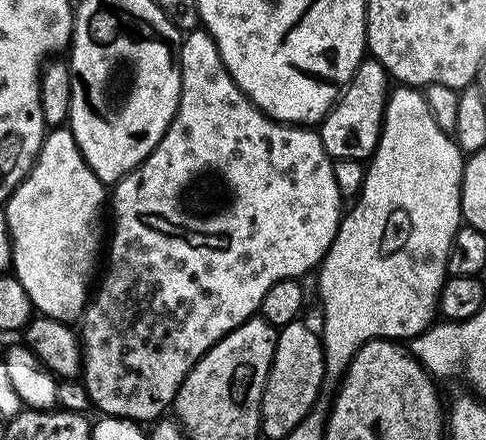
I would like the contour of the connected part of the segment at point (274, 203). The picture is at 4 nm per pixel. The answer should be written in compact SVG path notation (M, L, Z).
M203 28L194 29L183 34L182 40L178 46L178 60L180 62L180 102L176 108L176 117L170 123L170 127L166 131L166 135L162 135L162 139L154 147L154 151L150 156L141 163L137 169L125 175L121 181L116 182L110 193L110 213L112 209L112 242L107 242L106 257L108 253L108 270L104 273L104 278L99 278L98 284L95 286L94 292L91 294L90 300L84 306L82 314L82 322L84 326L79 327L78 336L82 342L82 384L88 390L89 399L93 406L101 409L101 414L109 417L128 417L130 420L137 423L145 423L144 421L155 422L161 416L160 412L164 408L171 406L176 399L176 393L180 389L180 385L186 379L186 375L198 363L198 359L210 347L214 347L219 341L224 338L230 331L234 331L241 325L243 321L249 321L251 317L257 316L262 299L266 295L266 291L270 291L270 287L274 287L274 283L279 281L290 281L293 279L303 278L303 273L308 273L317 268L320 262L323 261L328 248L332 245L332 240L336 238L336 232L340 226L342 216L342 198L338 191L338 183L334 183L334 171L332 170L333 158L329 157L328 153L322 147L320 142L319 132L313 131L308 127L299 125L286 125L278 121L273 121L271 117L267 117L254 102L242 92L234 83L232 76L226 71L226 67L222 63L222 59L218 55L218 47L214 43L214 39Z

